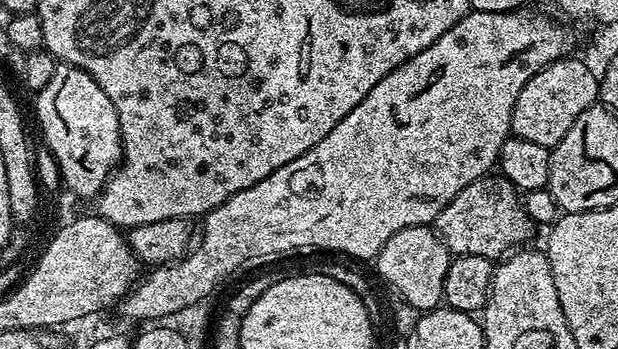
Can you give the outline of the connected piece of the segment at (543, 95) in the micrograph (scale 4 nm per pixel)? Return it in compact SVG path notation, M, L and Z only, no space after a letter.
M561 58L553 64L547 64L541 72L534 74L534 78L530 78L530 82L526 82L526 86L522 86L518 94L518 102L514 102L511 135L521 136L526 142L538 142L538 146L546 146L551 150L558 142L562 142L566 130L574 126L574 118L578 118L578 114L582 114L582 110L586 110L591 104L597 103L600 95L598 76L591 71L583 59L568 59Z

